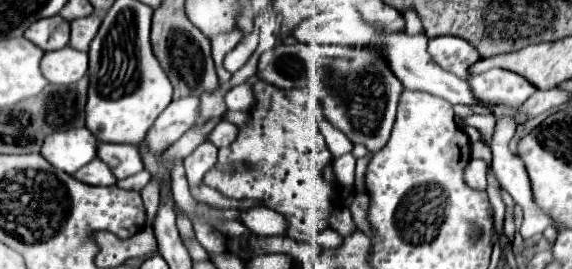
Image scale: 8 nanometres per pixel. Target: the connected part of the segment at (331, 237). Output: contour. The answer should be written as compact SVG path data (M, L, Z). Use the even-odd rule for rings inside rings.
M325 229L325 231L321 231L319 233L319 245L329 245L329 247L335 247L337 243L341 241L341 235L337 233L337 231L333 231L333 229Z

